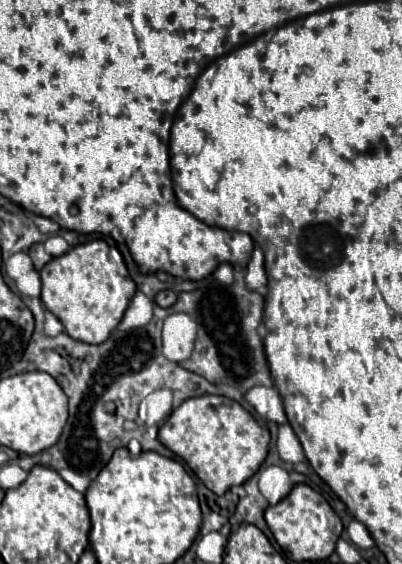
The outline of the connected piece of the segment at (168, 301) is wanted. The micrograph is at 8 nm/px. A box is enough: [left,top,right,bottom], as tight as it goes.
[155,290,177,308]

